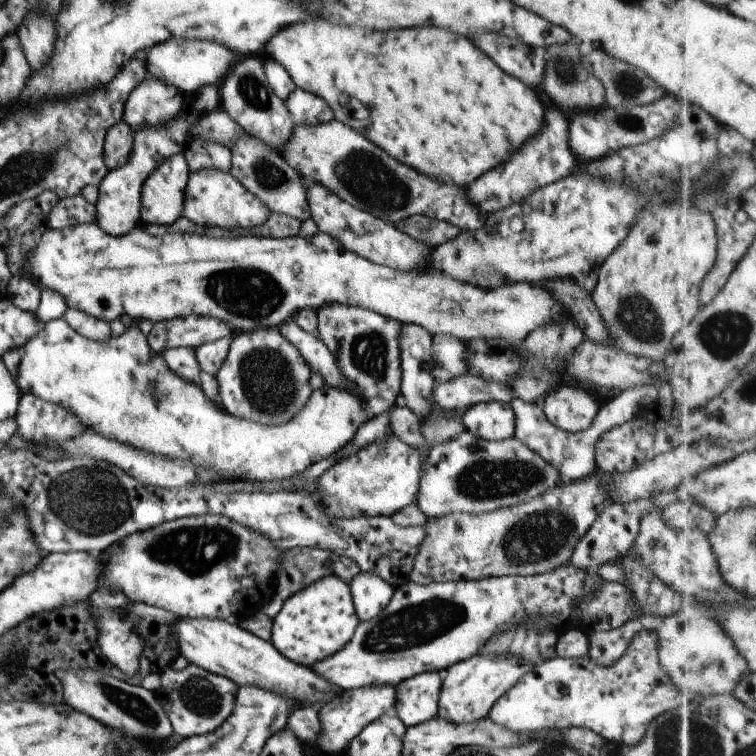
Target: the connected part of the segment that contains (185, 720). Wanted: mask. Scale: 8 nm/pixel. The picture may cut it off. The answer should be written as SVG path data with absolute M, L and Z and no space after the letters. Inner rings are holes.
M190 663L182 670L166 667L161 675L160 688L155 692L173 728L174 735L185 739L218 729L232 714L238 686L225 676L220 676Z

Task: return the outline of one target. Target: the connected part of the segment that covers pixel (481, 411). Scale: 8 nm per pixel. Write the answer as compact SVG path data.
M490 401L468 408L462 416L462 422L478 438L504 440L514 437L516 415L510 403Z

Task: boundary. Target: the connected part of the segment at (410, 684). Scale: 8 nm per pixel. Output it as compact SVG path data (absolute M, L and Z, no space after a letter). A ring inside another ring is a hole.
M443 672L417 674L396 687L396 712L407 728L438 716Z

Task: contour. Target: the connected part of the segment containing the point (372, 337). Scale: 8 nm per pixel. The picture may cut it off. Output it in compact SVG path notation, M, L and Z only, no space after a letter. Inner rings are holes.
M327 304L317 310L318 330L316 334L322 339L322 342L326 343L326 346L333 352L334 360L342 376L346 376L346 380L350 380L350 388L334 388L334 386L328 386L325 384L322 388L312 391L309 401L306 402L306 406L296 414L296 418L286 422L286 424L279 424L278 426L261 425L260 423L248 420L239 419L238 417L232 416L228 413L221 404L214 404L210 398L200 390L200 386L196 386L194 382L188 382L188 380L182 380L176 372L168 368L168 364L164 362L163 354L154 352L148 344L147 337L142 334L139 328L136 328L133 323L130 323L128 330L124 334L117 338L110 337L105 341L95 341L78 334L76 330L70 328L70 325L64 320L64 318L52 319L42 324L40 332L30 338L26 342L26 346L20 349L21 361L18 366L18 378L15 378L19 389L22 394L34 394L34 396L43 398L48 402L59 404L66 408L66 410L72 413L74 416L80 419L82 426L86 426L90 429L106 438L112 438L122 442L122 444L128 444L138 448L138 450L144 450L144 452L150 452L150 454L165 456L166 458L172 458L172 460L182 460L182 462L190 462L194 466L200 466L200 468L212 468L218 472L220 478L233 479L233 480L246 480L246 481L267 481L267 480L292 480L295 476L300 474L303 470L306 470L308 466L318 462L324 458L336 454L339 450L354 438L356 431L368 420L373 419L380 414L384 414L386 410L390 410L392 406L396 406L400 402L401 395L401 380L402 380L402 369L401 369L401 350L400 350L400 328L402 323L397 320L386 318L377 312L370 309L362 308L356 305L345 305L345 304Z

